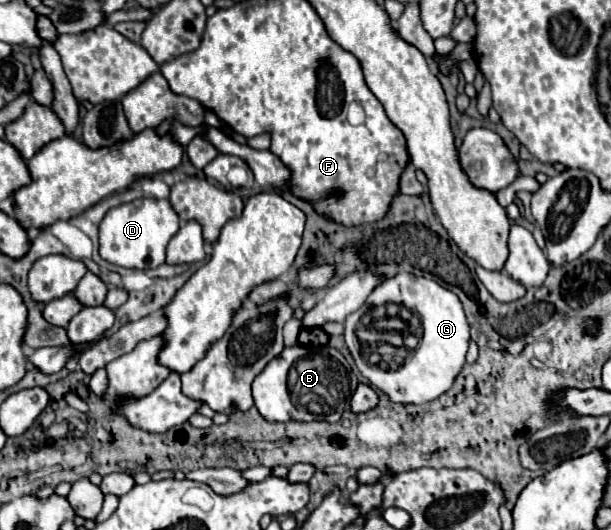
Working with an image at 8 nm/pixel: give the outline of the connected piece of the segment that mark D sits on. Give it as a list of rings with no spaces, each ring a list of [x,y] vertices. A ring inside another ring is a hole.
[[[137,198],[133,202],[111,208],[99,226],[99,254],[103,260],[123,266],[149,270],[165,262],[165,248],[179,230],[179,216],[169,200]]]

